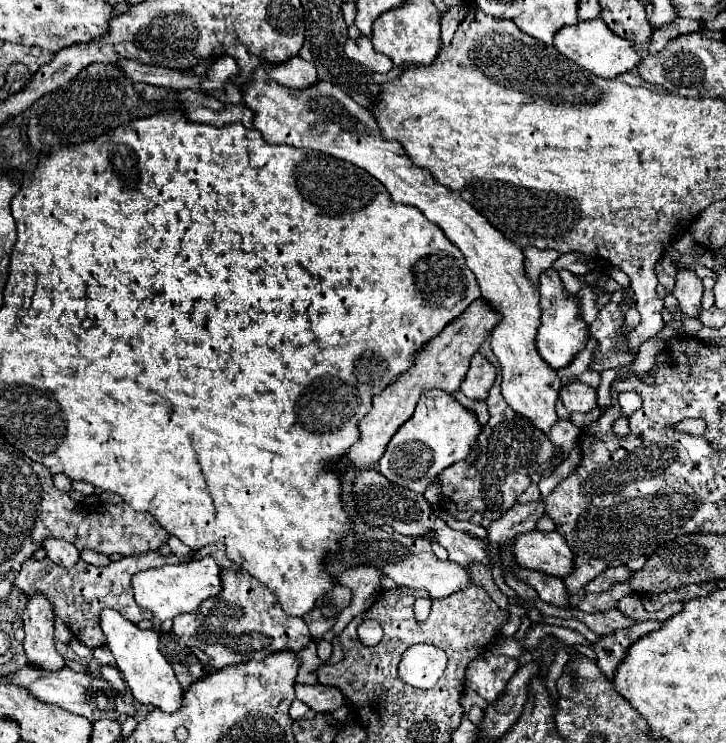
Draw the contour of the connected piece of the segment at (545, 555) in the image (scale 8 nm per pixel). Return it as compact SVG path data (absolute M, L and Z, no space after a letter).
M524 532L514 538L514 558L520 566L550 576L566 576L572 568L572 552L558 532Z

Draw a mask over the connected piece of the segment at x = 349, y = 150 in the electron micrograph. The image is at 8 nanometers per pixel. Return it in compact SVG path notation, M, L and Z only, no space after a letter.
M256 68L252 78L242 88L244 104L254 112L252 126L262 132L268 144L290 144L294 148L316 150L338 160L348 160L378 178L392 200L410 204L434 224L438 224L450 242L454 242L466 258L466 266L476 274L482 296L502 314L500 324L490 332L492 352L502 368L502 394L508 406L524 416L532 426L550 434L558 422L556 398L560 378L556 372L538 358L534 350L534 334L540 322L540 306L534 284L524 276L524 254L502 232L498 232L486 218L482 218L458 192L434 182L430 172L412 164L404 148L396 140L384 140L370 112L358 106L338 86L318 80L310 88L294 90L274 82L264 68Z

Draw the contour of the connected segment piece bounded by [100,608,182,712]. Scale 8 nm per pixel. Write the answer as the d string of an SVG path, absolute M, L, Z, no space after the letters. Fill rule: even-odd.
M102 610L100 614L100 628L106 636L106 646L116 658L116 668L122 672L128 688L132 690L134 698L142 704L152 704L162 708L164 712L176 712L182 700L182 688L174 676L170 662L158 650L158 632L154 630L140 630L136 624L126 620L118 610Z

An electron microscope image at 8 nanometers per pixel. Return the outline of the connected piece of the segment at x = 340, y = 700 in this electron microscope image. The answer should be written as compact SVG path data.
M296 684L296 698L308 704L314 712L332 712L348 704L340 688L336 690L334 686L324 686L324 684L314 684L314 686Z

